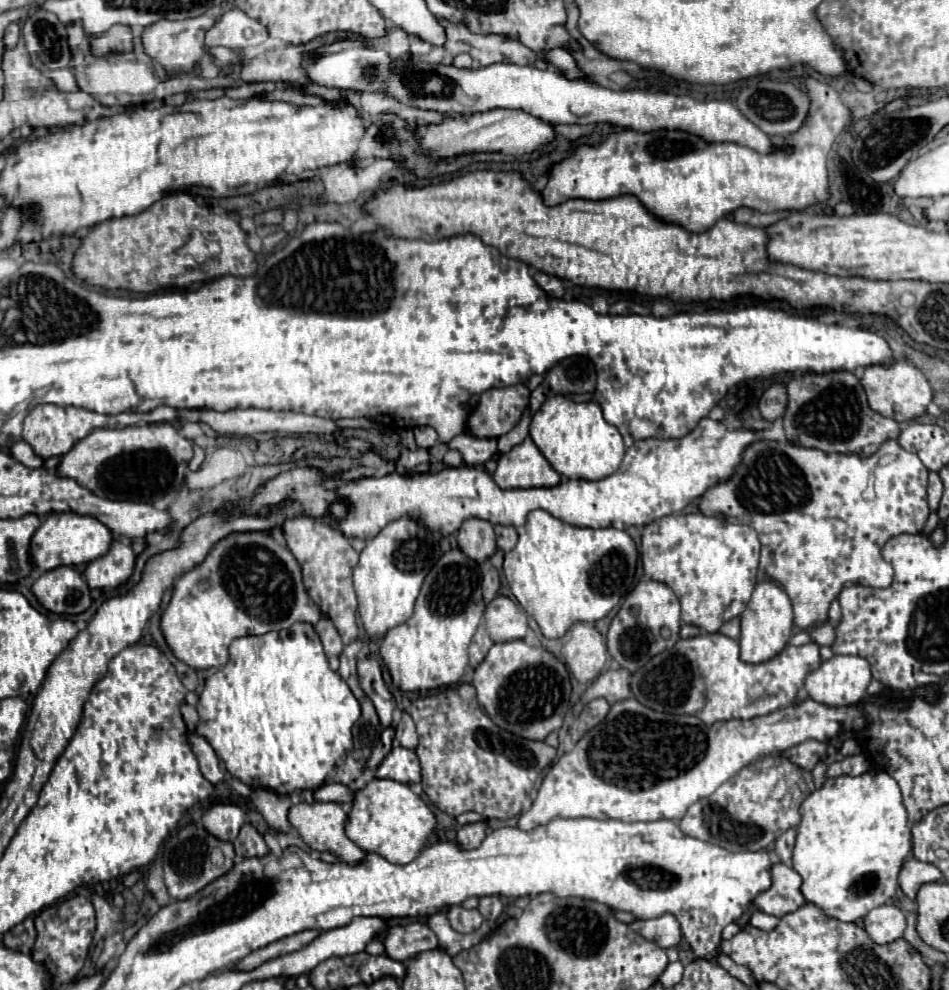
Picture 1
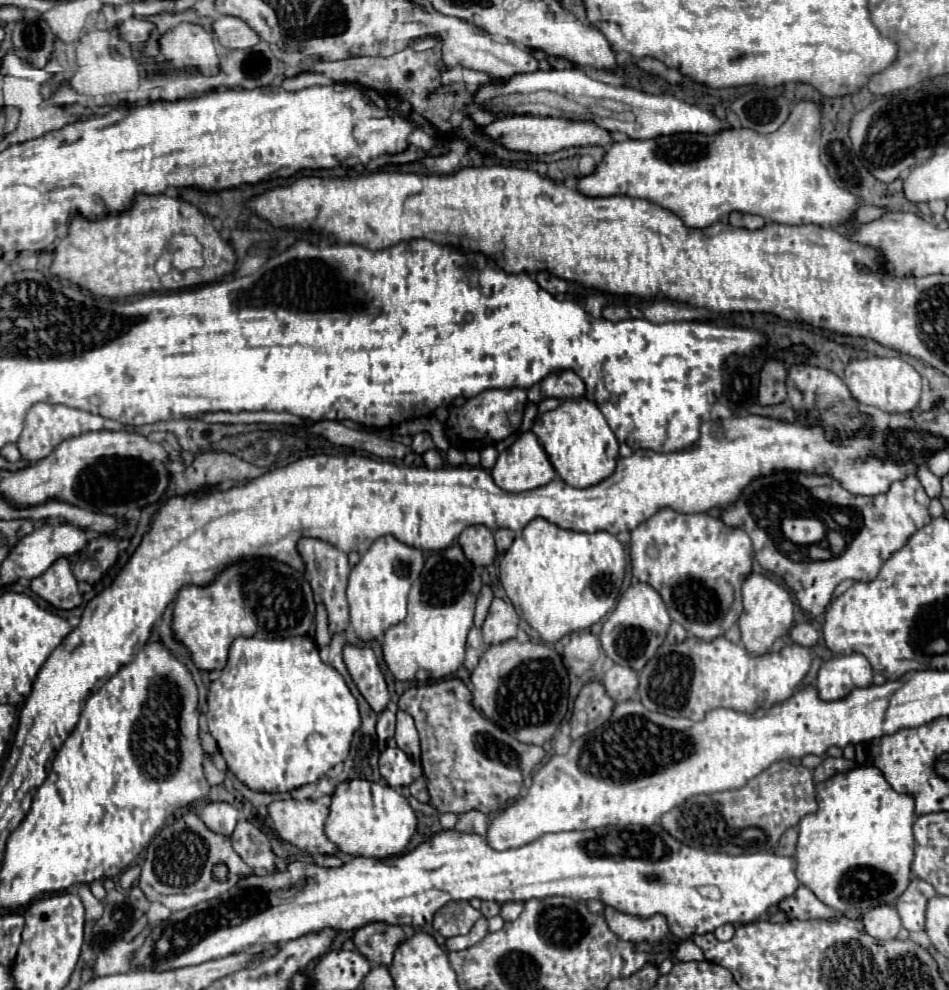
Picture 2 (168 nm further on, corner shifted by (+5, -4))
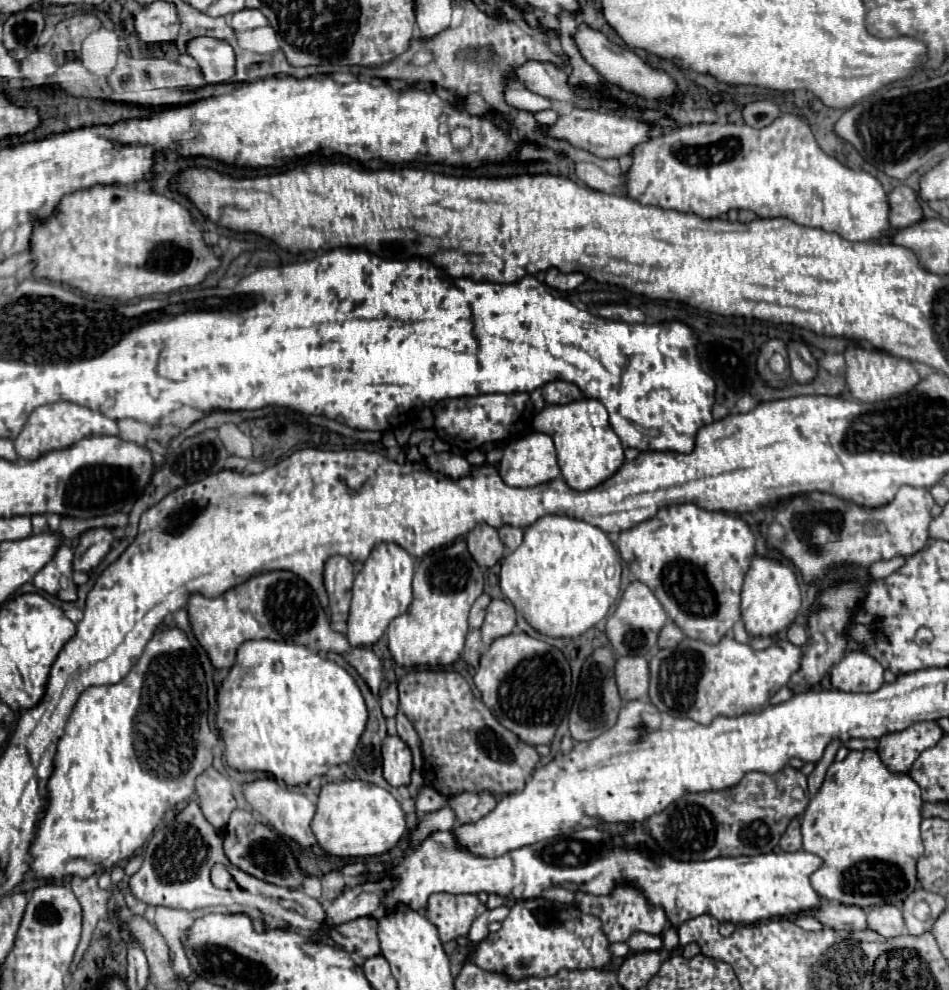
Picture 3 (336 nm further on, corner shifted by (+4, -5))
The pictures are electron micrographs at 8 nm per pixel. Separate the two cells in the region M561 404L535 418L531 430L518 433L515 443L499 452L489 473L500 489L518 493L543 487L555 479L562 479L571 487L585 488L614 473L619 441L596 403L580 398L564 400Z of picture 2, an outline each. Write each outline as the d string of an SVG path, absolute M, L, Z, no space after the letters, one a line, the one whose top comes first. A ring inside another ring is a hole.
M580 398L564 400L561 404L535 418L531 431L542 444L558 479L571 487L592 487L610 477L616 470L619 441L596 403Z
M531 430L518 433L515 443L504 452L499 452L496 464L492 470L489 470L489 473L491 473L495 485L498 485L500 489L516 493L543 487L548 485L550 481L558 479L542 444Z

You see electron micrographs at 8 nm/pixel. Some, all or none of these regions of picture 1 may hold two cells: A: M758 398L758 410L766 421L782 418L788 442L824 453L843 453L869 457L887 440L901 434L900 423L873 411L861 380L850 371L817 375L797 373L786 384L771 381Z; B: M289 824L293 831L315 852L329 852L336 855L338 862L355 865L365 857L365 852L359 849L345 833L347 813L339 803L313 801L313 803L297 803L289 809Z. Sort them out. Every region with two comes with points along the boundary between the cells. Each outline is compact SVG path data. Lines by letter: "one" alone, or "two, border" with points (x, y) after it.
A: two, border (786, 386), (787, 403), (782, 417)
B: one

